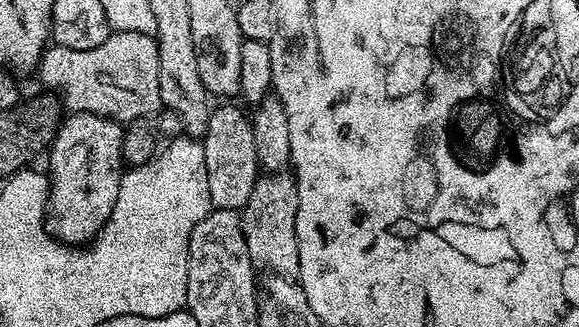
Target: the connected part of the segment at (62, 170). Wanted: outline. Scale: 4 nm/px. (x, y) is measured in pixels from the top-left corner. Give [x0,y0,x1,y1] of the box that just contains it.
[44,113,124,247]

